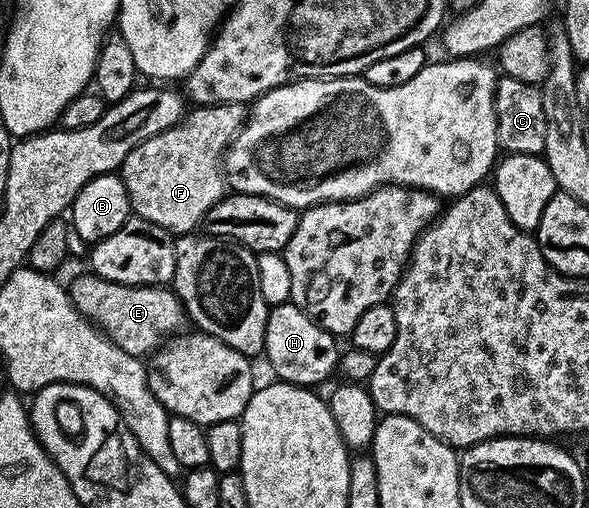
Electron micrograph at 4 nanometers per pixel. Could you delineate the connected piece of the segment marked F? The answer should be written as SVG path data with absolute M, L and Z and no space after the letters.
M245 104L195 106L178 124L138 144L127 155L121 169L132 213L167 229L172 234L194 233L202 225L211 207L223 199L228 191L229 185L223 174L223 154L243 128L248 111L248 105Z

